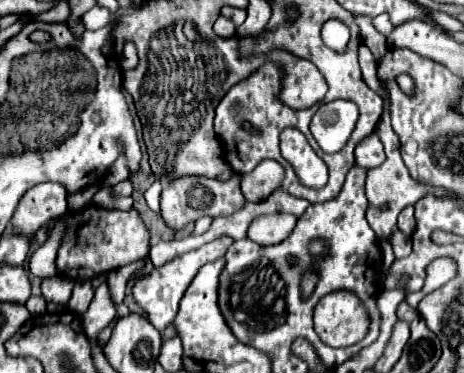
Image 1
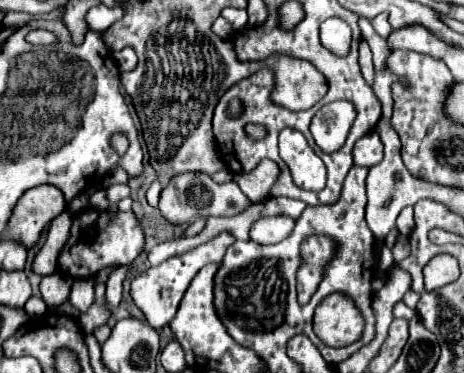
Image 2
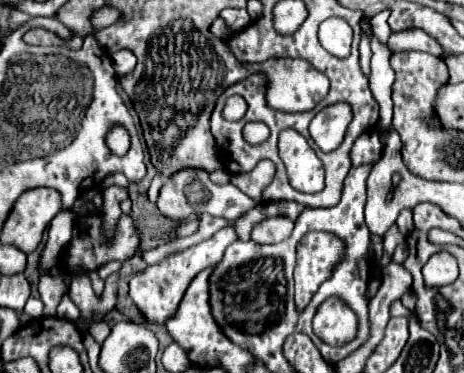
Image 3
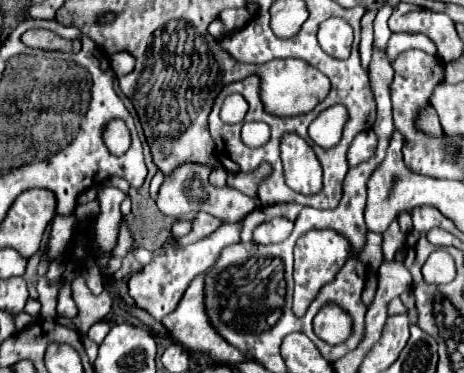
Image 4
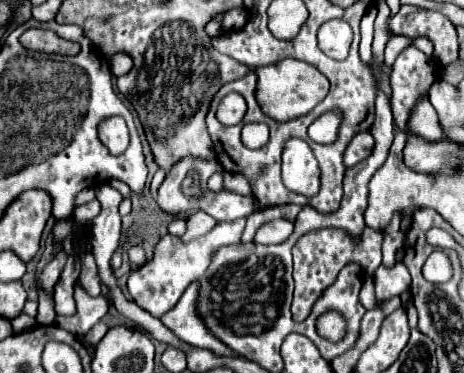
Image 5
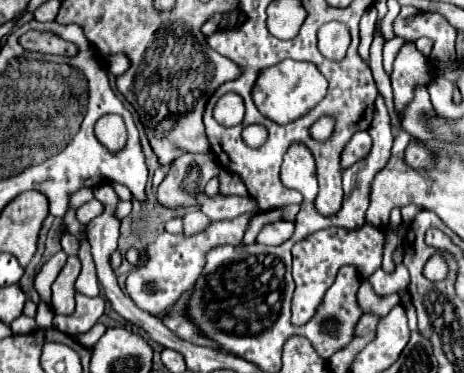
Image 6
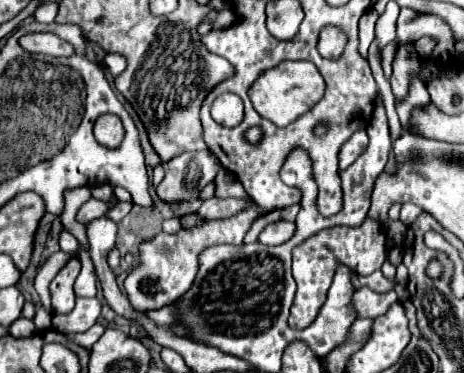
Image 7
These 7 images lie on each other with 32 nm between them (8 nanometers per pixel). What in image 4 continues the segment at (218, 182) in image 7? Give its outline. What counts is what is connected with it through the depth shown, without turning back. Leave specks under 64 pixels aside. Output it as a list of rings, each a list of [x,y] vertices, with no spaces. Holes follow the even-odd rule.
[[[262,166],[256,174],[250,174],[250,176],[246,176],[246,174],[228,174],[226,186],[232,186],[238,192],[244,192],[244,194],[256,198],[256,188],[260,184],[260,178],[266,176],[266,174],[268,174],[268,166]]]

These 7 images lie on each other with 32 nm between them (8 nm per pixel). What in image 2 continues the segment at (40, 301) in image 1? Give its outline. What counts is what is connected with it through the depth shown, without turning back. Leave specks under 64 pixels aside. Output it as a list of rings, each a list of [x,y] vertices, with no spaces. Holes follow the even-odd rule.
[[[32,296],[32,298],[26,302],[24,310],[26,310],[26,314],[28,314],[30,318],[32,318],[32,316],[44,316],[44,314],[46,314],[46,304],[44,304],[42,298]]]

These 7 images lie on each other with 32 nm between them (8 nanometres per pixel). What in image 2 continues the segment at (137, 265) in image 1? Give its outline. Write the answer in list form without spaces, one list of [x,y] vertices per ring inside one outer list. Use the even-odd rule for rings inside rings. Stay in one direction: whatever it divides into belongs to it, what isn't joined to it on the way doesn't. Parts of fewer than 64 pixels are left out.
[[[121,266],[118,270],[114,270],[110,274],[108,282],[106,282],[106,306],[108,308],[116,308],[120,304],[120,300],[122,300],[122,282],[125,279],[127,269],[126,266]]]

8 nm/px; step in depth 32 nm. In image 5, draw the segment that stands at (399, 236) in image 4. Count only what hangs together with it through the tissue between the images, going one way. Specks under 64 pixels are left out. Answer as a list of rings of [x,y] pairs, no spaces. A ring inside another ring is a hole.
[[[395,212],[390,224],[383,231],[382,264],[392,267],[395,264],[395,254],[404,247],[405,234],[400,230],[401,215]]]

